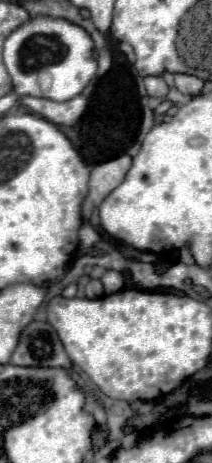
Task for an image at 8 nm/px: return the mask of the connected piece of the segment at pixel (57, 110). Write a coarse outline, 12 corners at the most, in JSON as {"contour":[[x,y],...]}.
{"contour":[[81,94],[67,102],[21,96],[33,114],[73,126],[87,108]]}

